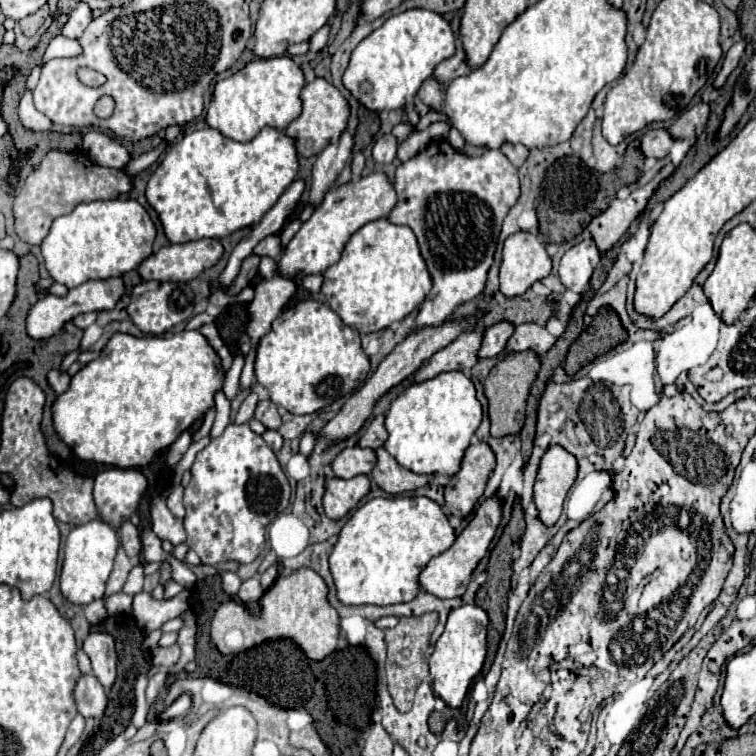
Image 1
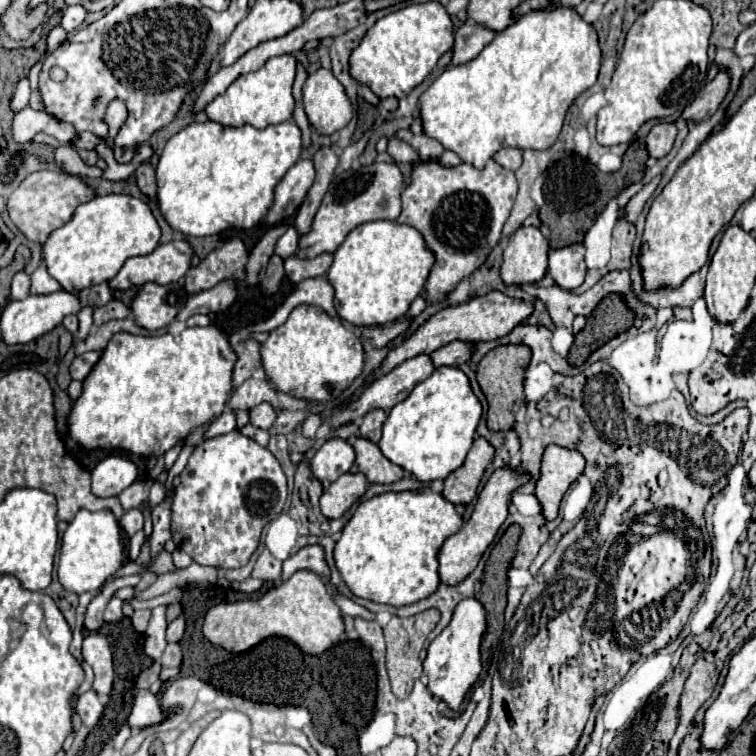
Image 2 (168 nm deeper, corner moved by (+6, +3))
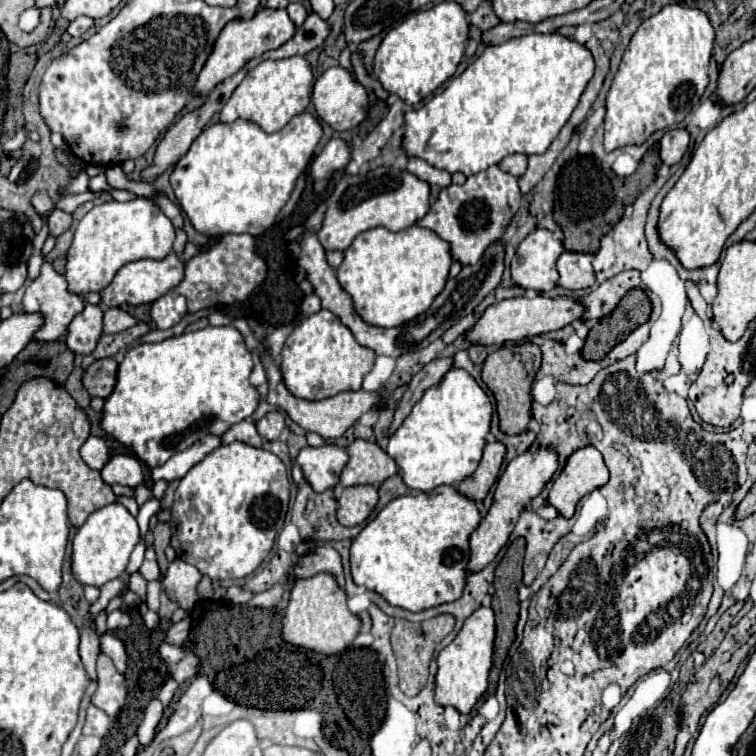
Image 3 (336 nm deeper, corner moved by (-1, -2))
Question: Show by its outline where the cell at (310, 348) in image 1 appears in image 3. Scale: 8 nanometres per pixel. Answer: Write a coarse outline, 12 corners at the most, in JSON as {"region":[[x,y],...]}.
{"region":[[323,308],[281,358],[293,396],[361,390],[375,352]]}

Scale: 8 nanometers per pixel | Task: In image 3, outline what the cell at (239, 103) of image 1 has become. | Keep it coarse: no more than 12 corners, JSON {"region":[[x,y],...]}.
{"region":[[303,56],[261,60],[221,110],[265,132],[311,100]]}

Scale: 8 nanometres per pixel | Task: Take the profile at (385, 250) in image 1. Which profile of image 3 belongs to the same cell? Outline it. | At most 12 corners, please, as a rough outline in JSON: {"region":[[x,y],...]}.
{"region":[[417,224],[359,234],[337,268],[365,322],[417,318],[449,242]]}

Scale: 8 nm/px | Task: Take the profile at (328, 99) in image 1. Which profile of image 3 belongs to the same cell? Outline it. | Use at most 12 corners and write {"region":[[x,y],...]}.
{"region":[[341,66],[313,86],[323,122],[345,132],[369,112],[363,84]]}

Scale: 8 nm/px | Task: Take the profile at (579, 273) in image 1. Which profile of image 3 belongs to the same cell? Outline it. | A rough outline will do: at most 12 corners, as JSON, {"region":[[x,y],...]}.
{"region":[[563,252],[559,286],[583,290],[595,284],[593,256]]}

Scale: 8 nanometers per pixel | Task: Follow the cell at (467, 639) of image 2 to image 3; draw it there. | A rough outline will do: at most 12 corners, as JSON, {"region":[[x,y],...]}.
{"region":[[479,608],[437,656],[435,702],[469,714],[488,689],[495,614]]}

